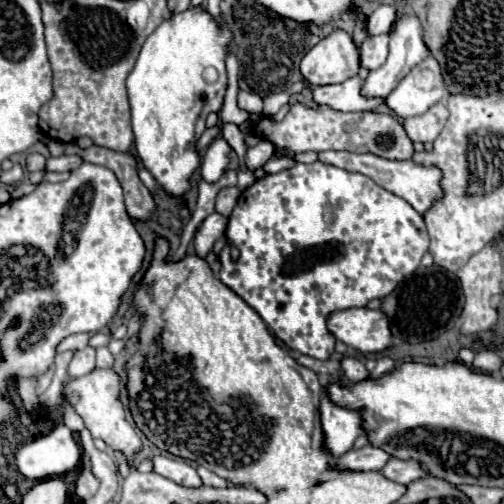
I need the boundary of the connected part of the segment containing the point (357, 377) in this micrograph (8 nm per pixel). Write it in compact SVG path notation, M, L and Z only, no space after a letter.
M342 357L340 359L340 371L348 381L362 381L368 377L364 363L356 357Z

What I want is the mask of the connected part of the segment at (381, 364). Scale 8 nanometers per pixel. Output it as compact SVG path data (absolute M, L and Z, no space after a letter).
M380 357L378 363L376 363L376 369L374 369L370 375L372 375L372 377L380 377L380 375L392 371L392 369L394 369L394 361L392 361L390 357Z

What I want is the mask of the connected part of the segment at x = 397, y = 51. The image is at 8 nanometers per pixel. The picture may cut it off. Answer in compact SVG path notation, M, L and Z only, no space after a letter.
M414 13L398 19L390 31L388 61L364 79L364 97L388 97L408 71L430 55L422 41L422 27Z

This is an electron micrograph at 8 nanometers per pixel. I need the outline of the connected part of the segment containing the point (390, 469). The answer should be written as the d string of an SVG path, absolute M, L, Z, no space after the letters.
M400 459L388 461L388 465L384 465L384 469L380 473L384 473L384 477L388 477L390 481L396 481L400 485L408 485L410 481L422 479L426 475L416 461L400 461Z

